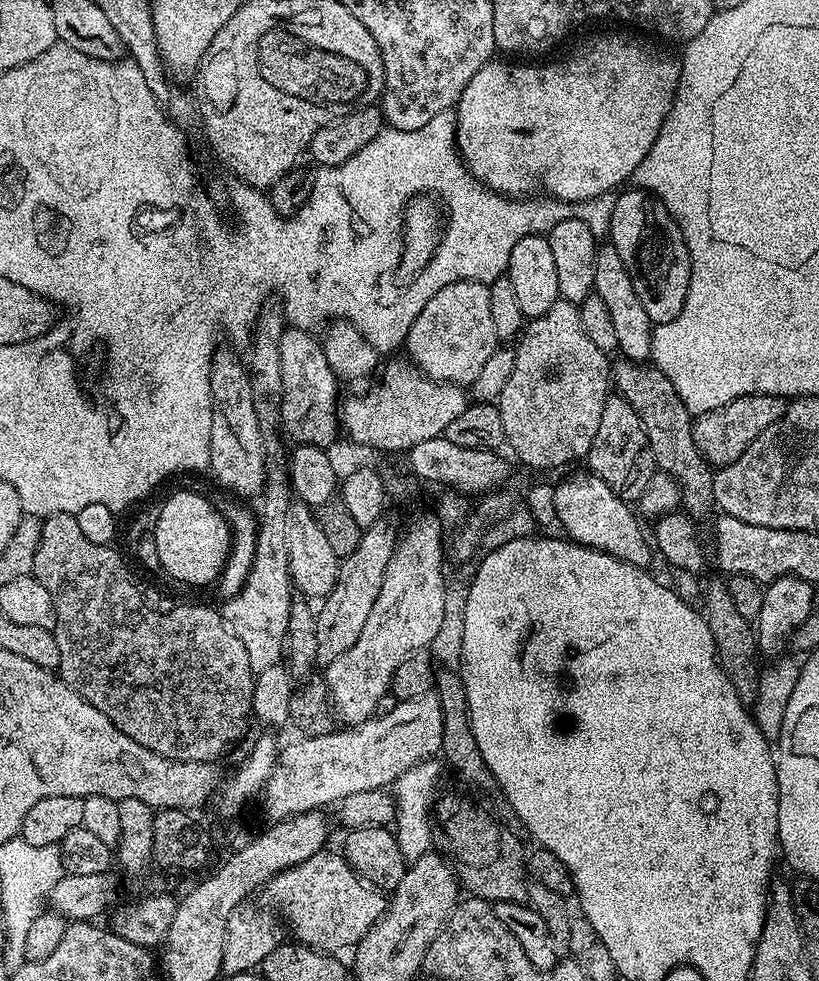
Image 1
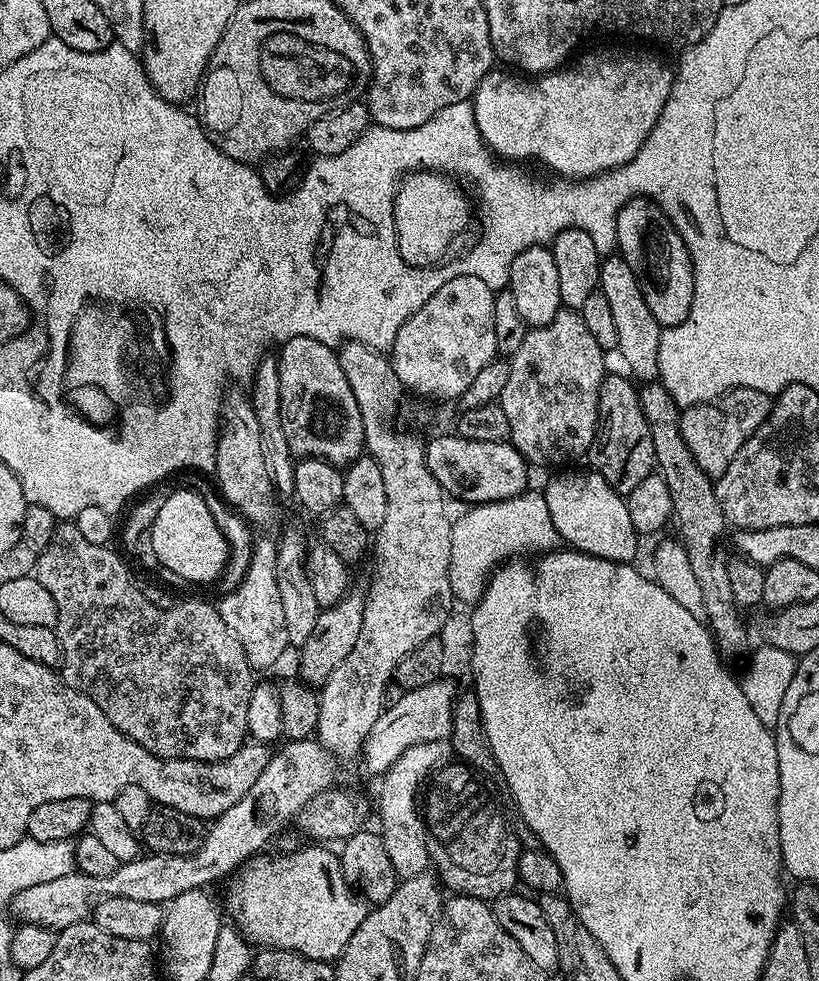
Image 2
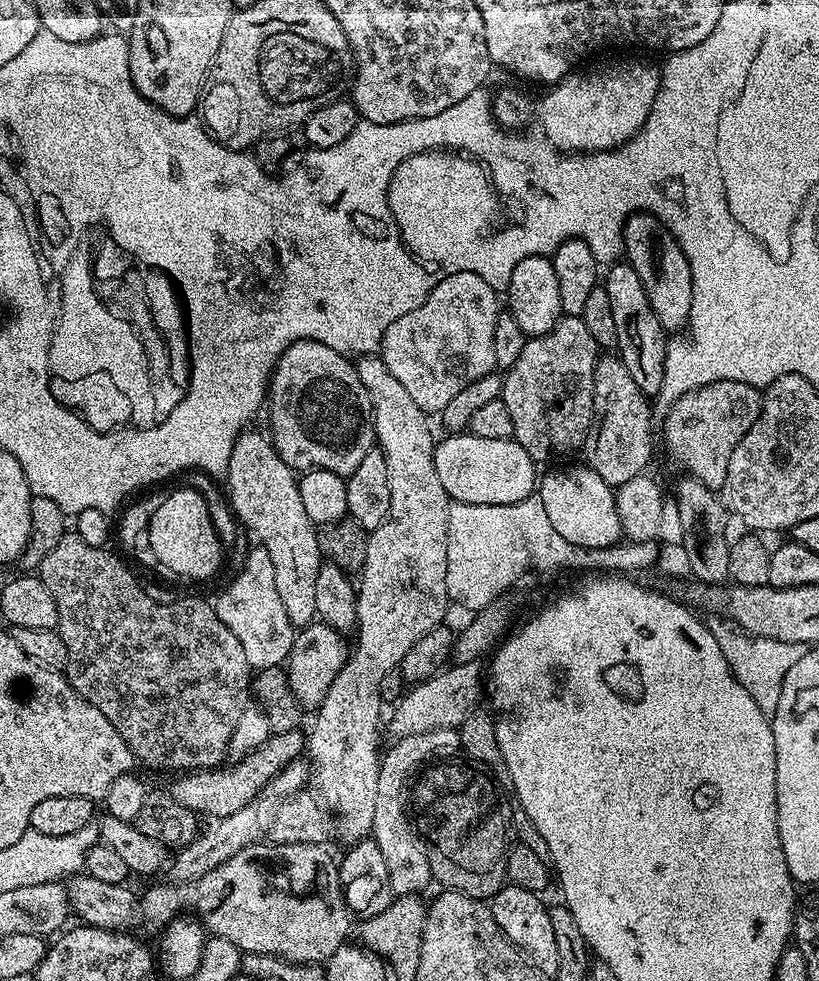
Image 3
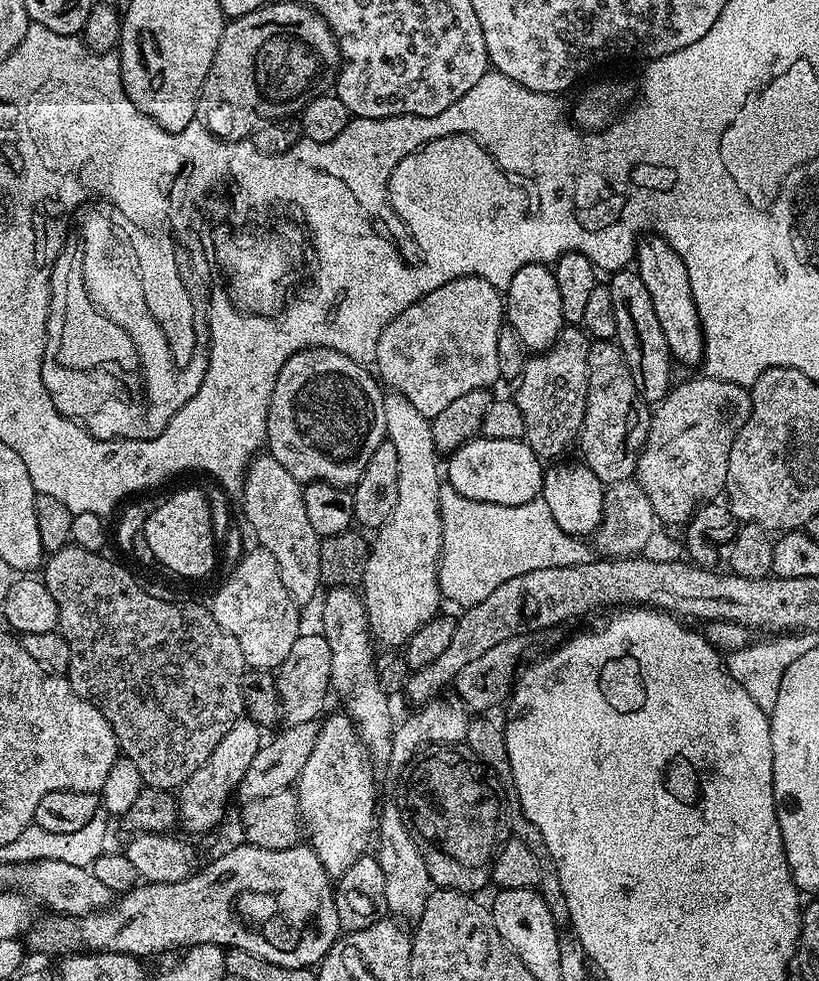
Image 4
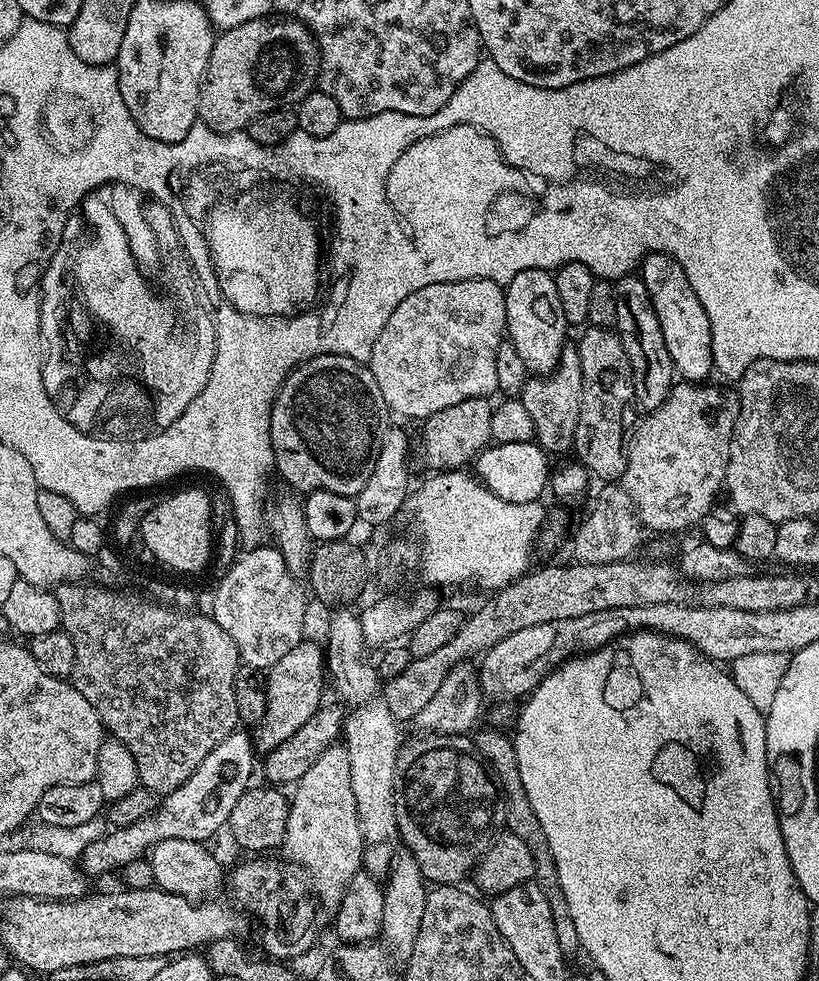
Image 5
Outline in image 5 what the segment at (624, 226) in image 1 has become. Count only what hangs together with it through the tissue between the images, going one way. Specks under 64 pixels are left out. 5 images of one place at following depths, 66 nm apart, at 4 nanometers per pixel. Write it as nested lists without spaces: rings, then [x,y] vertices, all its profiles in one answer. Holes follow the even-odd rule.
[[[651,252],[640,263],[638,275],[642,282],[646,282],[650,302],[654,302],[654,314],[658,314],[658,326],[662,326],[662,338],[675,375],[684,382],[707,381],[711,377],[708,375],[714,372],[710,318],[706,318],[706,310],[702,310],[702,302],[698,302],[698,294],[694,294],[686,270],[664,252]]]

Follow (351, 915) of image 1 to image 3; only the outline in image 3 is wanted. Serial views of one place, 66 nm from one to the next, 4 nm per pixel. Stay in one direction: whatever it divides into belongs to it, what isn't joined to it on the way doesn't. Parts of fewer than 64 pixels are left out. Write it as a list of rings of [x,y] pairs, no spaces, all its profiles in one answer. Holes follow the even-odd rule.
[[[271,842],[251,844],[242,850],[238,850],[238,854],[234,854],[234,858],[230,858],[226,862],[222,862],[214,870],[202,874],[202,878],[185,880],[177,884],[167,882],[168,884],[154,885],[145,896],[142,896],[143,923],[148,923],[150,927],[156,928],[155,930],[163,930],[181,914],[195,914],[194,912],[197,912],[198,915],[196,916],[199,922],[204,925],[211,935],[221,936],[230,942],[234,942],[234,946],[238,946],[241,953],[253,952],[254,954],[280,956],[282,959],[289,960],[295,964],[320,964],[321,962],[327,962],[334,954],[334,950],[338,950],[338,946],[343,944],[350,935],[350,923],[348,924],[350,913],[344,901],[344,889],[340,882],[340,870],[337,861],[334,859],[334,856],[332,860],[331,854],[327,852],[328,850],[327,847],[318,844],[273,844]]]

